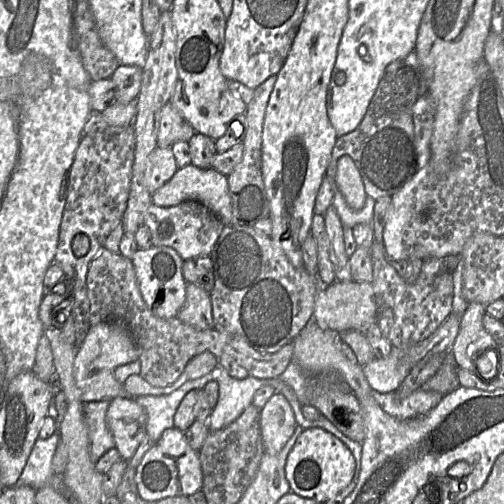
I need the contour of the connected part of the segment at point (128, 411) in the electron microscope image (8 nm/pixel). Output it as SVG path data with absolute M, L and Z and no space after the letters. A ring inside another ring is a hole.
M119 396L110 400L106 423L113 435L115 448L129 461L147 434L147 413L135 398Z

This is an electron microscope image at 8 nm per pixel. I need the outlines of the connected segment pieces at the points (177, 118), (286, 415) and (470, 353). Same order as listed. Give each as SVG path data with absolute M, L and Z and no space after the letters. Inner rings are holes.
M169 102L160 112L160 124L157 133L157 147L171 147L178 141L189 142L196 133L182 114Z
M275 393L260 411L261 436L265 453L276 456L292 437L297 423L293 409L280 393Z
M469 303L461 317L460 330L451 348L458 367L477 375L480 375L477 368L478 357L497 348L494 339L483 326L485 308L480 303Z

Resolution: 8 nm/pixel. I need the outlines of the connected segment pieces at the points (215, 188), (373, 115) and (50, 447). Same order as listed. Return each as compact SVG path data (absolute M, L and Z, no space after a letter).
M189 164L179 168L174 176L151 195L152 203L159 207L172 207L184 201L198 201L210 209L225 225L232 218L232 203L227 176L213 168L198 168Z
M404 66L393 72L386 72L385 68L385 73L360 125L354 131L337 138L326 170L328 178L335 180L337 163L343 155L348 155L353 159L362 177L367 196L375 200L383 196L393 196L415 177L420 168L412 109L421 96L421 77L422 71L416 71L409 66Z
M58 430L47 439L37 439L16 486L28 485L38 491L50 485L63 490L62 475L54 474L51 467L59 440Z

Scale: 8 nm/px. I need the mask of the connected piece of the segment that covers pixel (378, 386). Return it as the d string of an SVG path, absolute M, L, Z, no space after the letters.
M392 347L386 358L374 358L362 367L371 388L380 393L388 393L399 389L413 366L402 349Z

